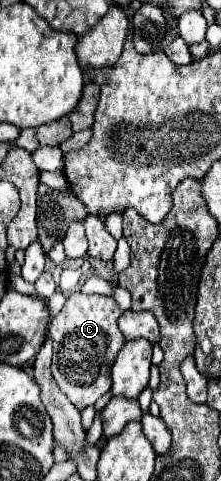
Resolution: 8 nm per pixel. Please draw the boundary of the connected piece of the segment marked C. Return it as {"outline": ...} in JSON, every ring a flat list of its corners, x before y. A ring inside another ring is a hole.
{"outline":[[71,293,63,309,51,319,49,337,53,339,53,377,59,389,69,401,83,411,93,405,111,389,111,367,119,349,125,343,123,333,117,327,117,317,123,311,117,307,113,297]]}

